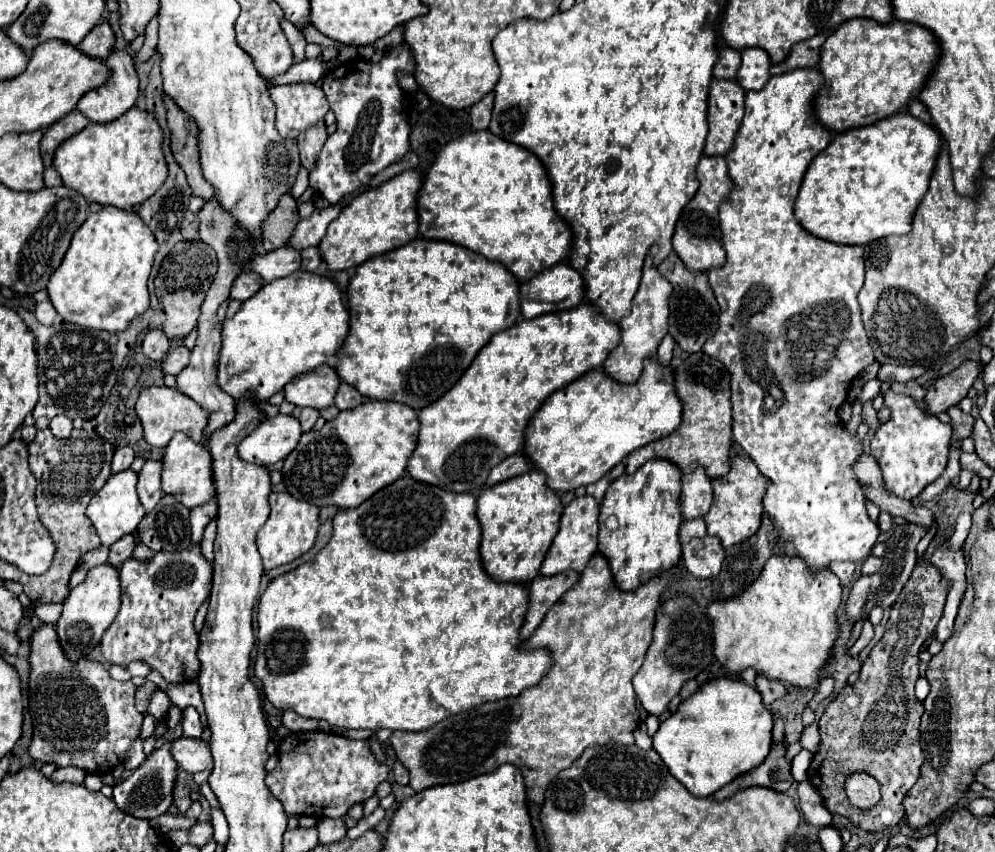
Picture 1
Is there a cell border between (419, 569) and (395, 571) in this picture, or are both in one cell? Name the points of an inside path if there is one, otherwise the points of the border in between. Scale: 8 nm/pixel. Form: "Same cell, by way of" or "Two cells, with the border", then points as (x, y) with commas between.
Same cell, by way of (407, 570)

